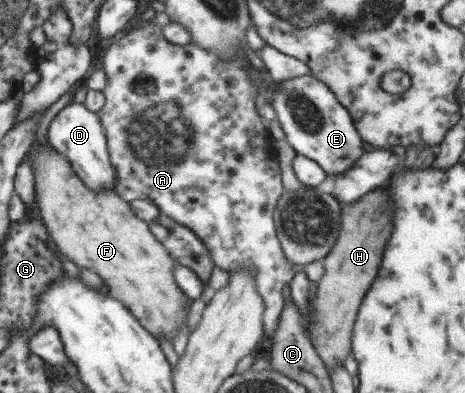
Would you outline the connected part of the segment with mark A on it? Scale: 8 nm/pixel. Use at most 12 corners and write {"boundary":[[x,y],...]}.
{"boundary":[[154,22],[103,56],[116,193],[253,270],[295,271],[249,64]]}

